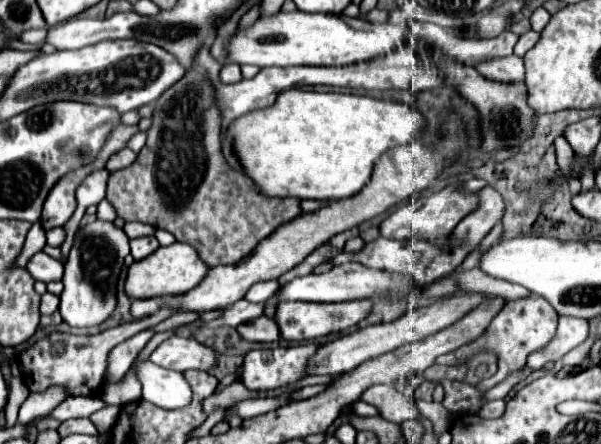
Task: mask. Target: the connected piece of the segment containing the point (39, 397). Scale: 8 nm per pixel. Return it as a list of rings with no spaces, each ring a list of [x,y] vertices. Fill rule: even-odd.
[[[50,387],[44,393],[30,393],[28,399],[22,403],[20,413],[18,413],[18,421],[22,425],[30,423],[36,417],[44,417],[48,415],[58,403],[62,403],[66,399],[66,389],[64,387]]]

